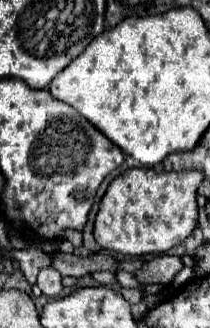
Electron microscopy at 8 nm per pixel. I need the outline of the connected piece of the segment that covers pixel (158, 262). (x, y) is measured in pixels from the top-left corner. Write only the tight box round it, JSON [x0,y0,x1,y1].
[134,254,182,284]

